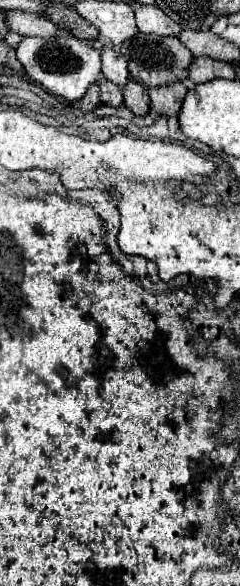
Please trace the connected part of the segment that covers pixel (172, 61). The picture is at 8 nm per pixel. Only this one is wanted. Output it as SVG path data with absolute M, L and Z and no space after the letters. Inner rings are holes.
M138 32L130 40L122 42L120 50L128 60L128 70L134 80L138 80L142 86L166 86L176 80L182 80L188 76L188 64L192 62L192 54L188 48L178 40L178 36L154 36L154 34L142 34Z

